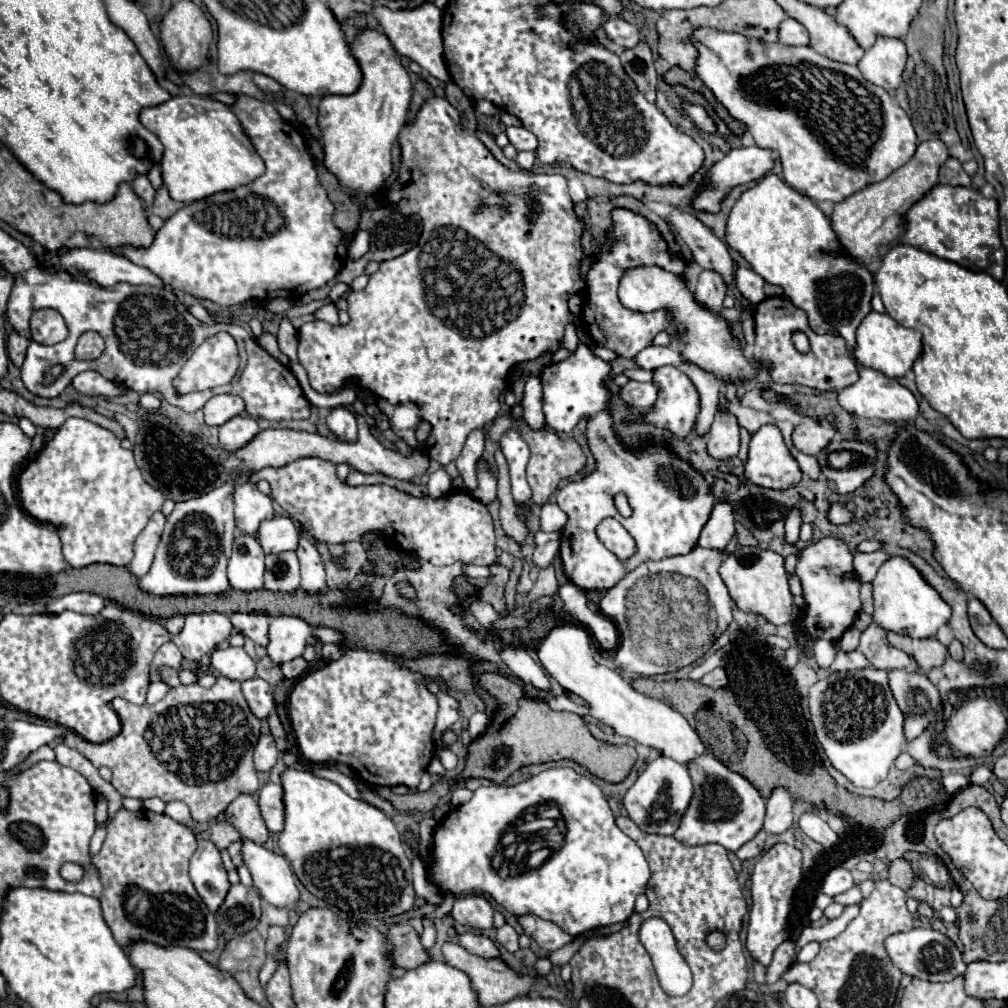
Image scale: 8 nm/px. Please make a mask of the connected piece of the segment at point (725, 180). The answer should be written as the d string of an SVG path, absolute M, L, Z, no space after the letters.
M750 146L750 148L736 148L730 150L722 160L718 160L716 164L712 164L712 168L708 170L708 174L702 180L702 188L698 190L698 194L692 200L692 208L700 210L700 212L720 212L720 206L724 202L724 198L730 194L730 190L734 186L740 186L744 182L756 182L760 180L774 164L774 156L770 150L758 148L758 146Z

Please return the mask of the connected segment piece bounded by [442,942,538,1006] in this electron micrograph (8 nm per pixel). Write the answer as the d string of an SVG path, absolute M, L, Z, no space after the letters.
M446 942L442 946L442 952L446 956L446 962L462 972L466 972L472 980L472 986L474 990L478 992L478 1000L482 1006L496 1006L496 1004L504 1004L504 1002L510 1002L514 998L520 998L520 996L526 996L532 986L538 984L536 976L530 976L530 974L520 974L516 970L512 970L502 958L482 958L482 956L474 956L474 954L468 954L460 944L456 942Z

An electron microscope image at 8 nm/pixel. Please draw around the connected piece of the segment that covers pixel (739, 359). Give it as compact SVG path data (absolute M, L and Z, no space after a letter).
M662 268L626 270L626 274L620 280L618 296L620 296L620 302L634 312L652 312L658 308L666 308L672 314L674 324L680 328L678 338L684 344L682 356L686 360L698 364L700 368L714 372L718 378L722 378L726 382L732 382L732 380L740 382L742 378L754 376L756 368L742 354L740 342L730 334L728 322L722 316L714 316L712 312L700 308L692 296L688 284L682 282L680 278L676 278L674 274L670 274Z

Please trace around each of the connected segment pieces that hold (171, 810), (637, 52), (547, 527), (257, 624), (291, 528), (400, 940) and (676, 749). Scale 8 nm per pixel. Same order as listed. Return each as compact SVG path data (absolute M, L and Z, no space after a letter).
M180 800L168 802L164 812L166 812L166 814L172 818L172 820L176 820L176 822L180 822L180 824L188 826L190 830L194 830L194 820L192 820L192 816L190 816L190 810L188 810L188 806L186 806L184 802L180 802Z
M640 40L638 46L634 48L626 48L620 54L622 66L626 70L626 74L634 80L636 88L650 100L654 102L656 98L656 68L654 68L654 60L652 60L652 52L648 48L648 44L644 40Z
M544 504L540 514L542 532L560 532L568 522L566 512L558 504Z
M234 612L234 614L230 614L230 622L236 632L242 632L256 644L266 646L266 632L268 632L268 622L270 622L268 614Z
M276 514L270 520L264 520L258 528L258 540L266 554L278 554L286 550L296 550L298 546L298 528L290 516Z
M394 924L386 934L396 948L394 950L396 966L412 970L428 962L428 950L422 946L418 932L410 924Z
M562 624L562 626L554 626L540 640L536 652L538 652L540 664L554 680L558 680L562 688L584 698L590 704L590 714L596 720L612 726L620 736L628 736L640 742L642 746L650 746L660 754L680 762L682 766L688 766L694 758L708 754L706 744L700 740L696 730L686 722L682 714L678 714L676 710L672 710L668 704L660 700L654 700L650 696L636 692L630 686L630 682L626 682L620 674L616 674L606 666L600 666L592 658L592 648L594 646L586 630L574 624L572 626Z

